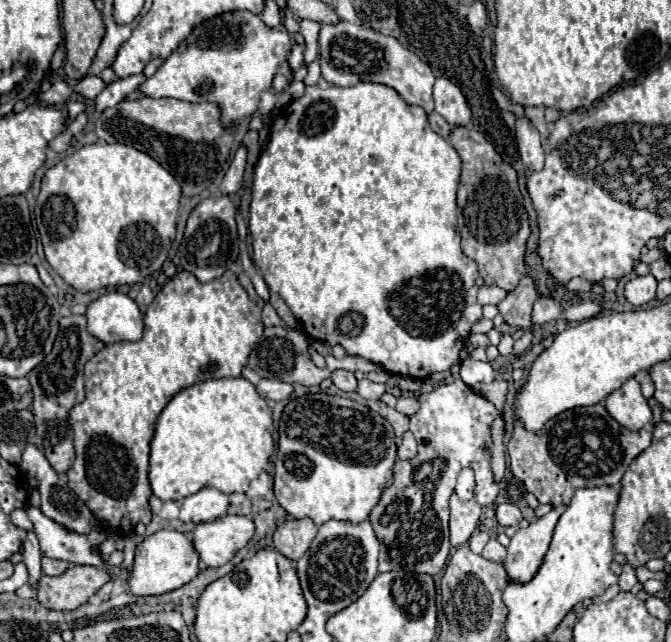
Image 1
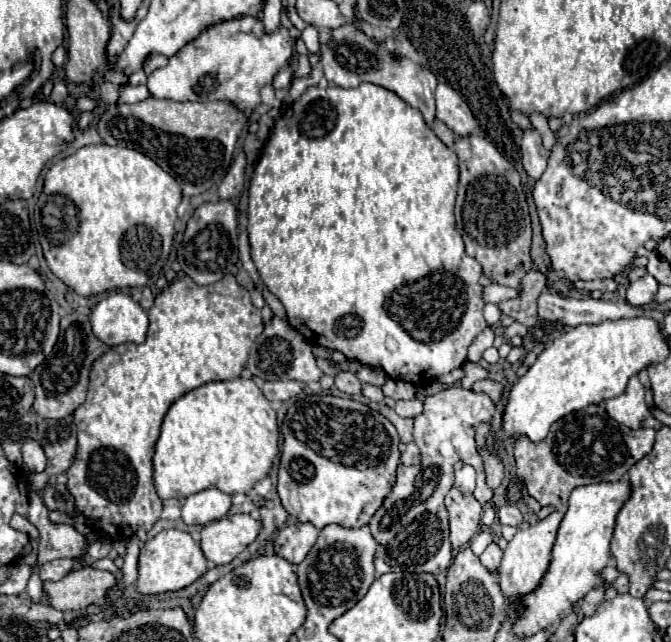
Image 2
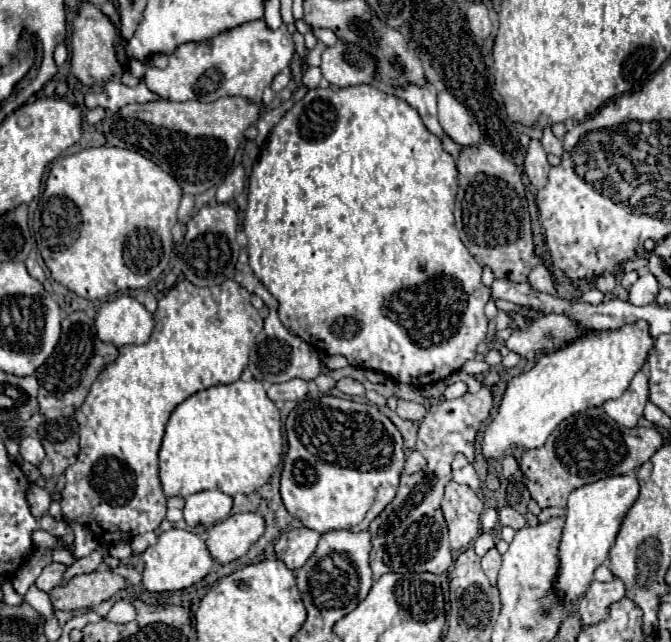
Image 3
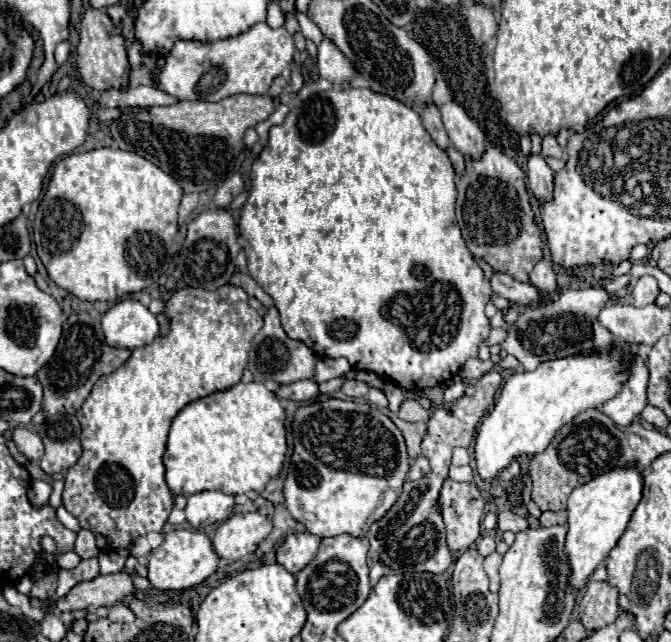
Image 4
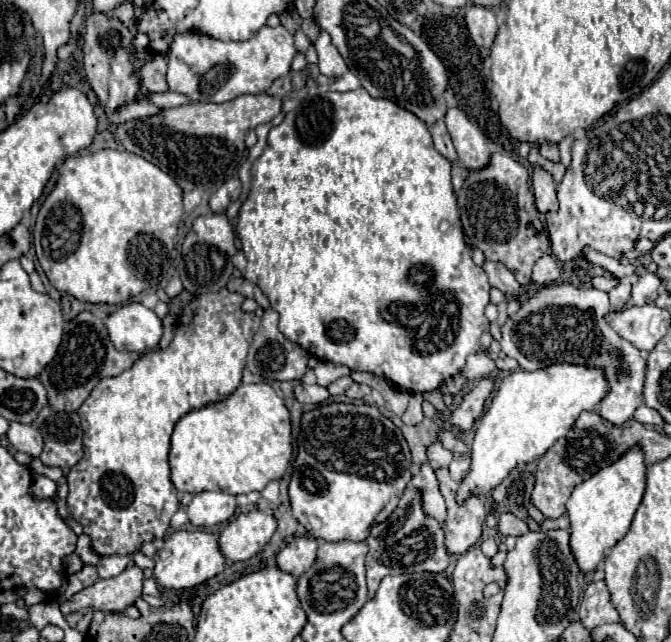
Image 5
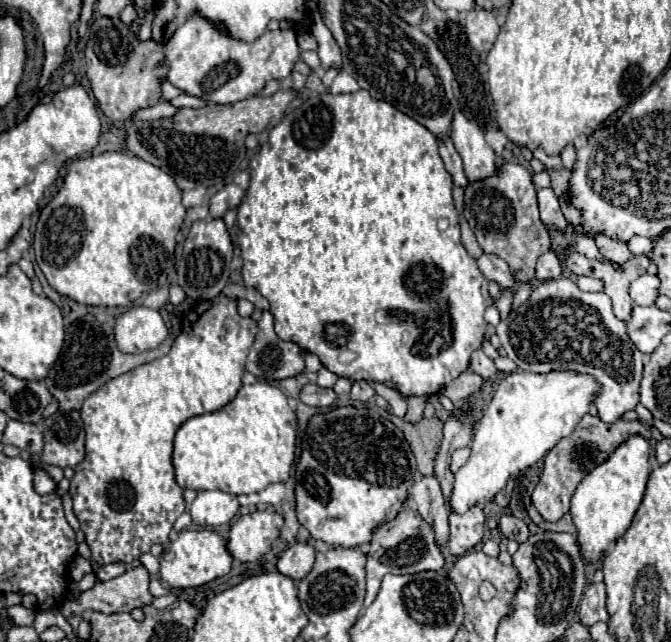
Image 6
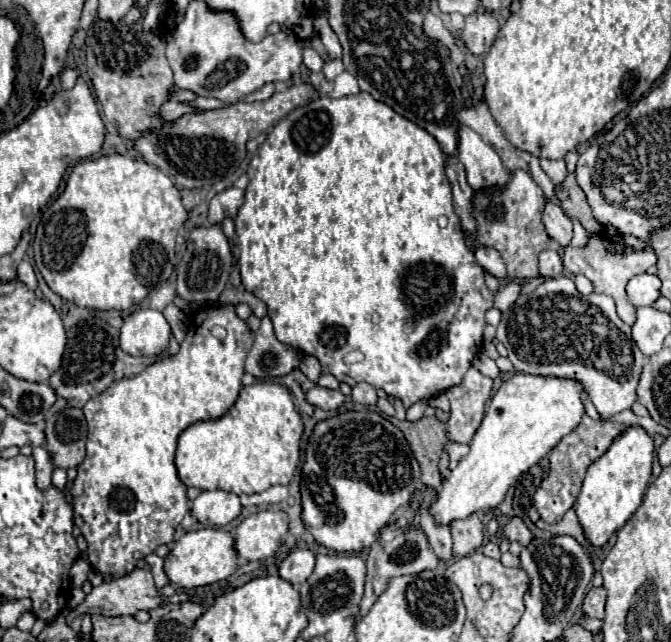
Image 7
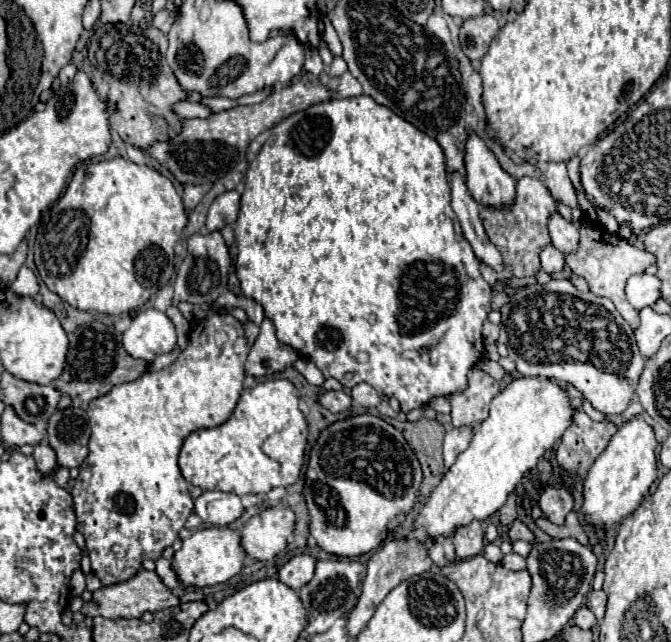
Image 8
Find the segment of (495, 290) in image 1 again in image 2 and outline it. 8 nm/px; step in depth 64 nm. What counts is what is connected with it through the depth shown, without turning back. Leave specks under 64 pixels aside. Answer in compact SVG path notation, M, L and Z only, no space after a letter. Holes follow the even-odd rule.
M490 284L490 286L484 286L482 300L484 300L484 302L498 304L498 302L502 302L502 300L514 298L518 292L520 292L520 288L508 288L508 286L500 286L500 284Z

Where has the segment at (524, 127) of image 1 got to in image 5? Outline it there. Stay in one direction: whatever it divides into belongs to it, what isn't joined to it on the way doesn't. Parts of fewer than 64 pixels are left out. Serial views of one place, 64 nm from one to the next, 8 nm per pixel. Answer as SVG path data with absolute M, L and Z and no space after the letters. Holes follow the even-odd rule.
M532 168L532 190L536 198L536 206L540 214L546 214L548 210L558 208L558 198L556 198L556 184L552 176L544 168Z

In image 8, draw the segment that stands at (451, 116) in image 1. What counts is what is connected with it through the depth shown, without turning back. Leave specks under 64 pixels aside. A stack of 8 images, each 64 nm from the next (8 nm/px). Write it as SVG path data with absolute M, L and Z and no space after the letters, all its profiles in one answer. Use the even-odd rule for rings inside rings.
M470 132L466 138L466 184L470 194L478 204L484 206L510 206L514 200L514 178L504 172L494 156L494 152L486 146L486 142Z

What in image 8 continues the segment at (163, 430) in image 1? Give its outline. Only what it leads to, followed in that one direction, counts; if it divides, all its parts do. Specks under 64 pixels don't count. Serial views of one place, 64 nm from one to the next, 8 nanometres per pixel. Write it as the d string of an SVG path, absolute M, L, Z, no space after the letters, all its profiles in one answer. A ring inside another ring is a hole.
M276 378L256 384L254 388L246 388L240 394L240 400L232 412L232 416L214 428L200 428L188 434L182 442L178 466L184 480L192 486L200 486L202 490L222 490L234 492L238 496L244 494L266 494L276 486L290 486L298 480L300 468L304 464L308 438L308 424L304 414L298 408L298 390L292 382Z

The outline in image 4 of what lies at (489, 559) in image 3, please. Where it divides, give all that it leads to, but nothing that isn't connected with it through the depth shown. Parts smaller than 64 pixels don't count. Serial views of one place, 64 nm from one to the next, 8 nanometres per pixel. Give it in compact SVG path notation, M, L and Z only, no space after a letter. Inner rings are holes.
M492 552L492 554L488 554L484 558L484 572L488 574L490 581L489 590L492 590L492 592L498 592L499 590L500 579L498 576L498 566L500 566L500 560L502 560L502 556L498 552Z

